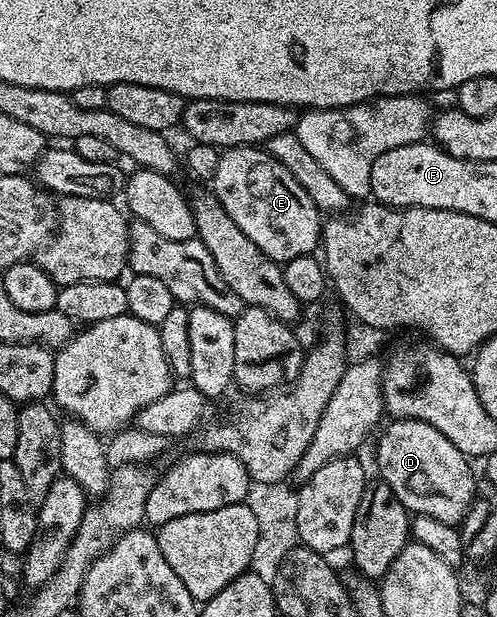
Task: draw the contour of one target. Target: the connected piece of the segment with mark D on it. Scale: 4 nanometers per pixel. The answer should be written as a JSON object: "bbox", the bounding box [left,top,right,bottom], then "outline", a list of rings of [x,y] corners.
{"bbox":[375,419,477,525],"outline":[[[395,419],[385,427],[382,428],[384,431],[379,439],[379,448],[375,451],[375,459],[379,462],[378,478],[387,483],[389,489],[393,489],[397,501],[401,501],[401,505],[405,505],[412,516],[424,515],[456,525],[462,523],[471,502],[477,498],[475,475],[471,472],[472,464],[468,456],[463,455],[461,449],[457,449],[457,445],[453,445],[453,441],[445,437],[445,433],[433,429],[433,425],[420,419]]]}

